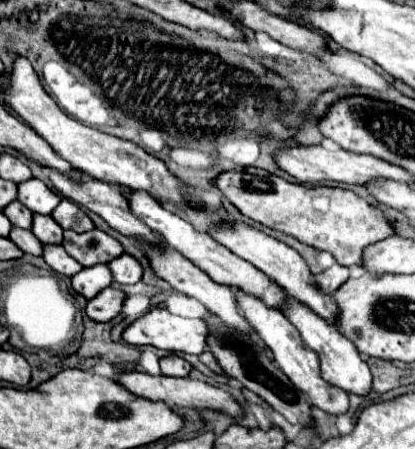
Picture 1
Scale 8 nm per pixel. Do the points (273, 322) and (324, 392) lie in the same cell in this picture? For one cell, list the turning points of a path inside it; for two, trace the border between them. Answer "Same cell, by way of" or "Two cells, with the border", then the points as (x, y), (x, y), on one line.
Same cell, by way of (290, 362), (321, 392)

